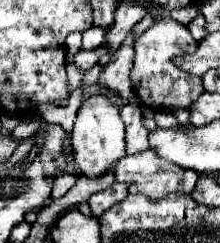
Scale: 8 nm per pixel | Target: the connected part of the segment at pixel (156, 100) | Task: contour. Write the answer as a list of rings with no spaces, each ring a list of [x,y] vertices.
[[[172,18],[160,20],[152,24],[142,36],[134,42],[134,66],[130,70],[130,82],[134,88],[134,94],[138,96],[138,104],[146,106],[154,112],[172,112],[174,108],[188,108],[202,92],[202,80],[182,72],[172,60],[180,54],[192,54],[196,52],[196,40],[190,36],[186,26],[178,24]]]

